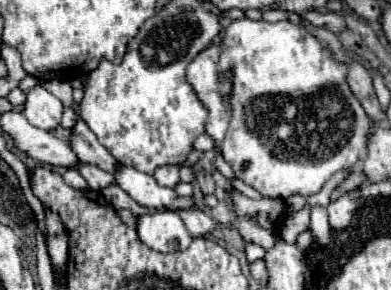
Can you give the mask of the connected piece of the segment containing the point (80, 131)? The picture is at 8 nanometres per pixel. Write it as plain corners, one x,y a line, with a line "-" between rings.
80,116
75,128
71,130
69,146
75,152
77,160
83,164
95,164
107,172
113,172
117,166
117,160
97,142
95,134
91,134
91,130

